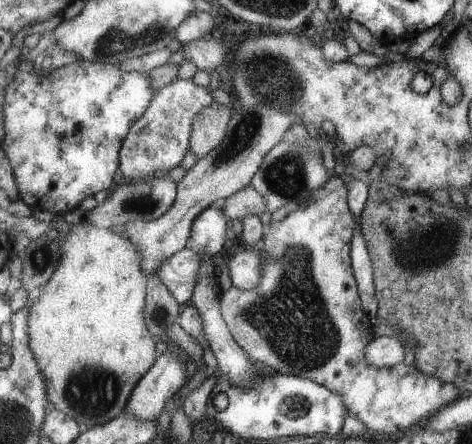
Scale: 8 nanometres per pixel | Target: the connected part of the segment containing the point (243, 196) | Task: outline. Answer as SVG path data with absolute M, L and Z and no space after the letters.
M252 185L231 195L222 205L224 213L232 219L262 215L267 209L267 199Z

